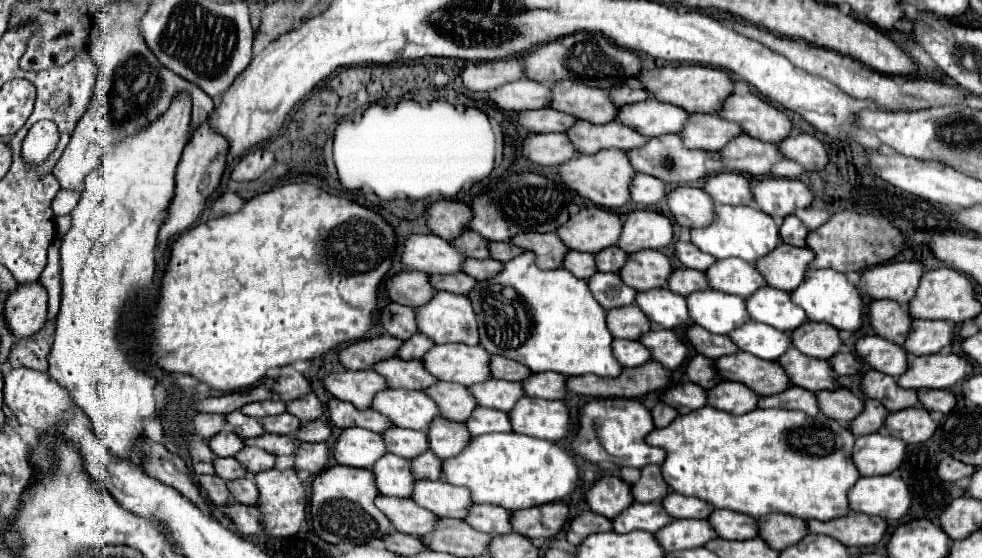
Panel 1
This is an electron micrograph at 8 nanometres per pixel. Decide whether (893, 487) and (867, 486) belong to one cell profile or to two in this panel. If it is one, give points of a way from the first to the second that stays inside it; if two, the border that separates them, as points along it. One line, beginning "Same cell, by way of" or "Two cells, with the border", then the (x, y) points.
Same cell, by way of (867, 494)

